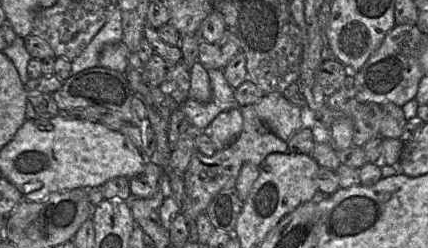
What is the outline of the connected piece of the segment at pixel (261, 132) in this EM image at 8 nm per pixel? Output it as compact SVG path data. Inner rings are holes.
M244 105L244 106L241 106L239 107L240 108L240 111L242 113L242 117L243 117L243 127L242 127L242 130L239 134L239 136L229 145L227 146L226 148L222 149L222 150L219 150L219 151L216 151L216 153L212 156L205 156L203 155L202 153L200 152L195 152L191 158L191 161L187 167L187 169L185 170L184 174L183 174L183 180L184 180L184 186L185 186L185 193L186 193L186 196L185 196L185 199L183 201L183 204L181 205L181 214L183 214L185 216L185 218L187 219L187 222L188 222L188 227L189 227L189 221L196 221L198 215L202 212L205 212L207 206L209 205L209 203L211 202L211 200L215 197L215 195L222 189L224 188L233 188L235 187L235 184L236 184L236 180L237 180L237 177L239 175L239 172L240 172L240 169L242 167L242 165L244 163L251 163L255 166L259 166L261 164L261 162L265 159L265 157L271 153L275 153L275 152L278 152L278 153L286 153L288 152L288 145L287 145L287 142L282 140L281 138L279 138L278 136L276 136L265 124L264 122L258 117L256 111L255 111L255 108L254 108L254 105Z

